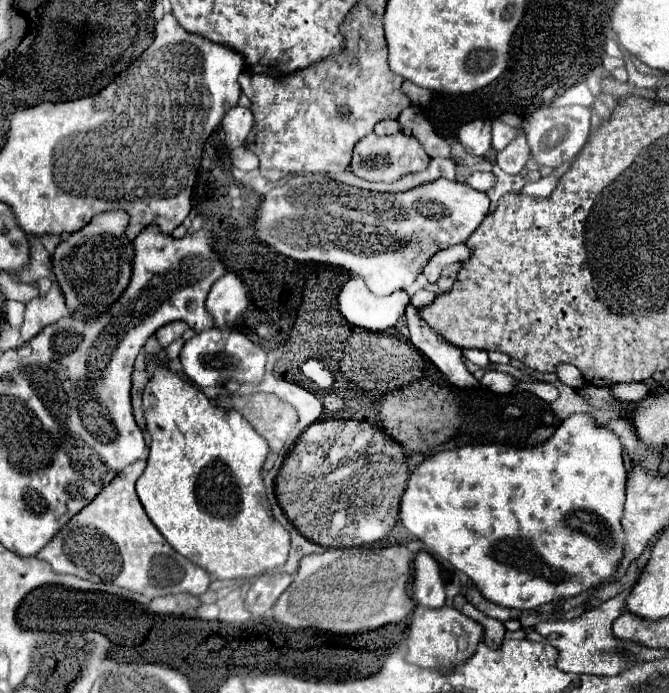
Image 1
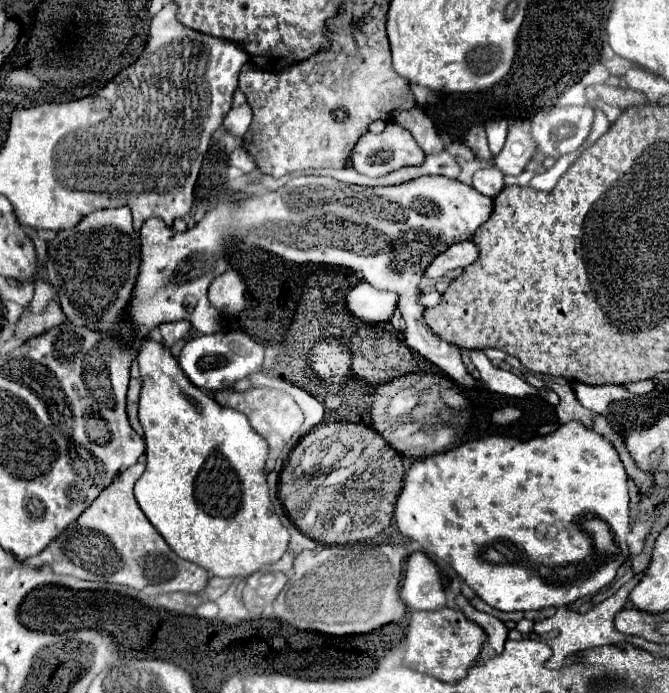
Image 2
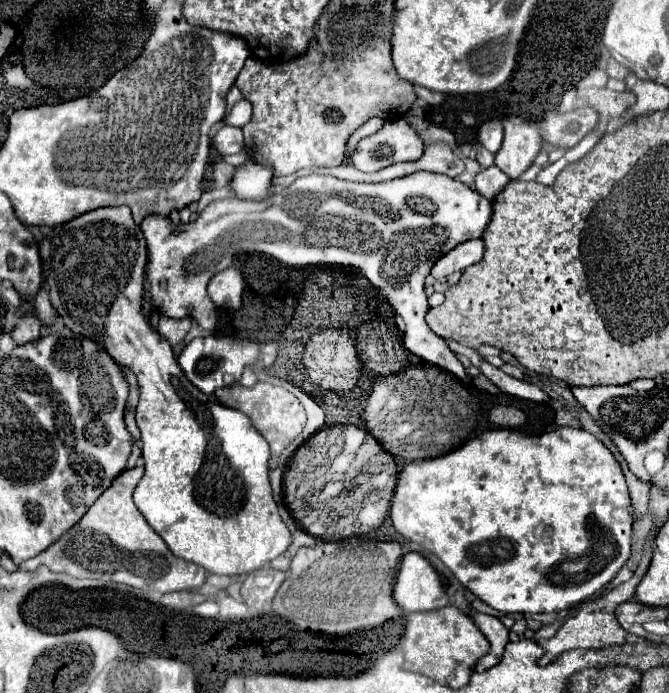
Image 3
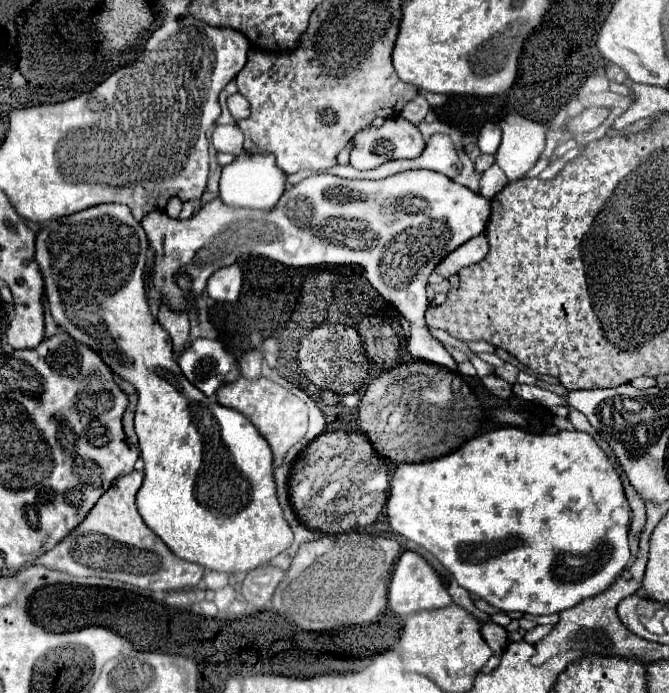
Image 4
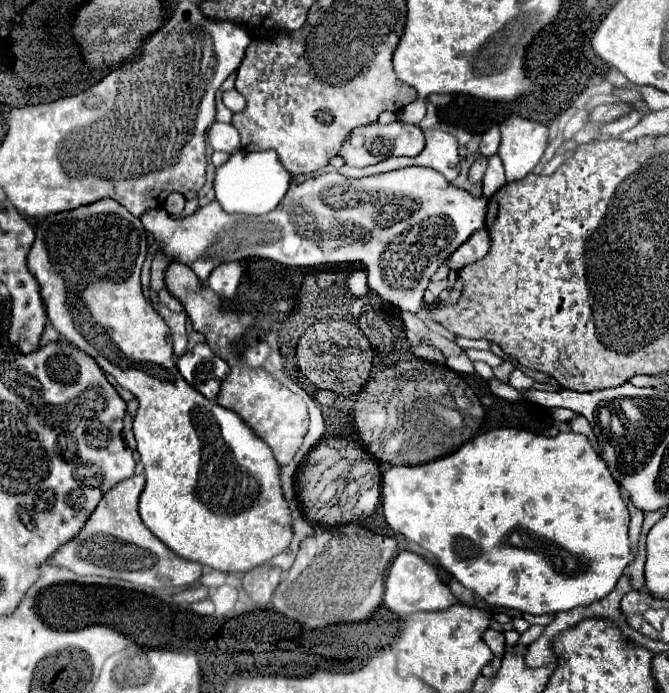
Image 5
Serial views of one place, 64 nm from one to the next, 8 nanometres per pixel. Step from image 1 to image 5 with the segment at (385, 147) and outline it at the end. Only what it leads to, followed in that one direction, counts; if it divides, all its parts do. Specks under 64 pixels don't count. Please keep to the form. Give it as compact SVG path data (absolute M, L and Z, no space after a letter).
M372 122L368 126L360 126L352 132L352 136L348 136L348 140L344 142L344 148L340 150L340 156L344 156L348 166L356 166L356 168L364 168L364 166L372 166L378 164L390 156L418 156L424 150L424 134L418 126L414 124L406 124L406 122L390 122L390 124L378 124Z

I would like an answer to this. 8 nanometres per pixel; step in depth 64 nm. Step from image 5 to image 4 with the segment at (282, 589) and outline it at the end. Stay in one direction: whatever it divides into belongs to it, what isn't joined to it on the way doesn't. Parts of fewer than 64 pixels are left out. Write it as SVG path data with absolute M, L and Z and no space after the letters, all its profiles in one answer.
M322 534L298 548L290 570L274 592L274 610L302 630L336 630L344 626L374 624L388 610L388 584L392 566L402 554L394 538L350 534Z

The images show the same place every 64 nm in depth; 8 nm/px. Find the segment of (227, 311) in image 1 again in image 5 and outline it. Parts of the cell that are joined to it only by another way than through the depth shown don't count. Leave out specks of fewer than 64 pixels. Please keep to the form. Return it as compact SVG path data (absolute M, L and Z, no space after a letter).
M226 262L220 264L206 280L208 288L218 294L220 298L234 298L238 284L242 278L242 268L238 262Z

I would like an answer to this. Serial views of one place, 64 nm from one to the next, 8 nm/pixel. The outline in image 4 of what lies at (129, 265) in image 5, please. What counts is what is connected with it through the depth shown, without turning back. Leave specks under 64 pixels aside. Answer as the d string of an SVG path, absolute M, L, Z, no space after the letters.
M98 204L94 208L76 212L72 216L68 216L68 228L66 228L66 220L52 220L52 222L44 222L42 230L36 236L36 262L40 264L42 276L44 276L44 294L46 300L50 304L50 312L54 316L54 320L70 334L74 336L78 342L88 344L90 348L94 348L104 362L122 378L126 378L128 382L132 382L136 386L138 392L138 406L136 406L136 420L134 420L134 428L140 440L140 454L144 460L144 482L136 494L136 506L140 516L144 518L146 526L152 528L154 534L158 534L164 544L182 560L200 564L208 570L216 570L216 572L226 572L226 574L236 574L236 572L250 572L258 566L268 564L274 556L278 556L280 552L284 552L290 544L292 544L292 530L288 528L288 522L284 520L282 508L276 500L276 490L274 490L274 466L272 466L272 452L268 442L260 436L260 432L252 426L252 422L240 414L238 410L232 408L224 408L220 406L214 398L204 396L204 392L200 392L198 388L194 388L184 376L180 366L174 360L174 352L172 352L172 340L168 336L168 332L152 318L148 302L146 302L146 294L144 294L144 266L148 260L148 240L146 234L140 226L138 220L134 220L132 212L128 206L124 204Z

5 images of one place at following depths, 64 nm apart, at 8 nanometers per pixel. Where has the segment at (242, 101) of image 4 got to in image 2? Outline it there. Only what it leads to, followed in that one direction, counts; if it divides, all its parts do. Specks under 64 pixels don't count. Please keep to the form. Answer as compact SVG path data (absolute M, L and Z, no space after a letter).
M242 104L242 106L232 108L226 114L224 128L226 128L228 134L232 134L236 138L244 138L246 130L250 128L250 122L252 122L252 108L248 104Z

